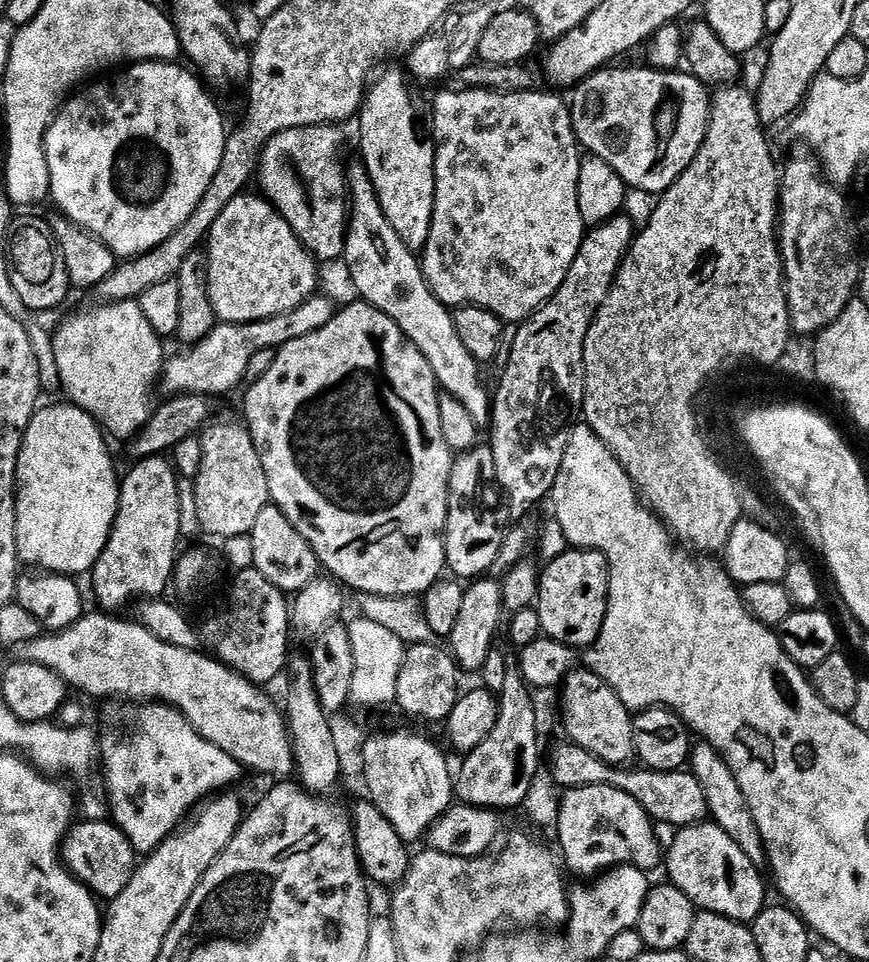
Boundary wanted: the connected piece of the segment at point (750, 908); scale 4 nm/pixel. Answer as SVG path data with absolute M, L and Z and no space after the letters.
M713 822L703 824L691 824L679 829L675 833L672 845L666 848L666 868L668 864L667 879L675 888L682 890L690 898L697 909L706 912L717 912L728 916L731 920L737 920L740 924L751 925L753 920L766 906L764 900L764 880L760 877L761 869L750 860L749 855L738 846L726 831Z

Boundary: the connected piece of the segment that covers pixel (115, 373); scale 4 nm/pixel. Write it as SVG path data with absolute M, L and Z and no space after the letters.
M126 300L93 307L89 312L80 312L73 320L66 321L57 330L56 336L54 332L51 337L56 373L60 376L59 387L64 388L65 394L68 395L65 397L71 403L77 404L79 408L96 417L109 437L117 436L118 439L128 442L141 432L153 416L152 387L157 387L164 371L165 341L154 330L154 326L146 322L146 314L142 314L137 301Z

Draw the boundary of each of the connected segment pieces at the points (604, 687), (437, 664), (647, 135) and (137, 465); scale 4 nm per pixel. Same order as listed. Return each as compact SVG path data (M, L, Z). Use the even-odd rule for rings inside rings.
M587 666L573 667L572 671L564 677L562 689L564 688L564 712L568 717L564 720L564 728L568 731L567 739L596 755L606 764L615 766L628 766L637 759L636 747L634 746L634 726L632 725L633 713L624 705L622 698L599 674Z
M439 643L414 644L404 649L402 670L398 670L398 690L395 707L401 708L408 716L418 720L447 721L462 695L460 688L461 669L456 657L447 647L439 648Z
M655 66L616 67L603 67L571 89L570 107L576 139L585 153L610 162L629 189L663 194L670 186L674 186L674 182L678 182L690 162L694 162L706 138L708 120L712 117L709 89L688 70L661 70Z
M147 456L145 460L136 460L133 463L133 468L128 473L123 473L122 483L120 485L120 505L116 511L116 517L114 518L114 526L112 527L112 533L110 538L106 542L106 546L102 550L102 554L98 558L95 568L90 573L90 579L92 584L96 587L96 600L101 609L107 610L109 613L116 614L127 606L131 600L134 602L139 601L141 598L160 598L165 595L163 593L168 588L168 583L171 585L174 580L174 573L176 571L176 562L178 559L178 551L176 552L176 543L180 540L180 488L179 484L182 484L181 477L176 471L175 464L171 459L164 456Z

